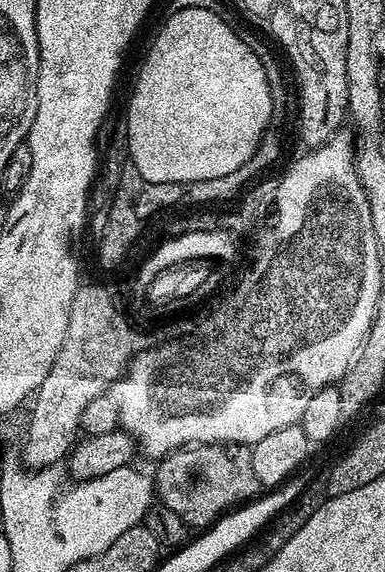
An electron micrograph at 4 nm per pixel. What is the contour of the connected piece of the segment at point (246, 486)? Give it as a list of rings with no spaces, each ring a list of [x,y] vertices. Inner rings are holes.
[[[194,444],[168,454],[158,462],[159,470],[153,473],[158,500],[169,511],[177,511],[189,527],[210,527],[228,511],[249,502],[260,492],[257,471],[253,471],[251,446],[236,444]]]

